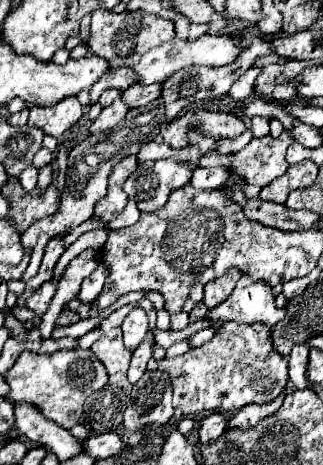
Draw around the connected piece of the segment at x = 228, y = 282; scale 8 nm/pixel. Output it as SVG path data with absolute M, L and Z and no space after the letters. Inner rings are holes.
M230 270L222 278L216 278L214 282L210 282L204 288L204 304L210 310L216 308L220 302L224 302L232 294L232 290L234 290L234 286L236 286L238 280L240 280L240 270Z

